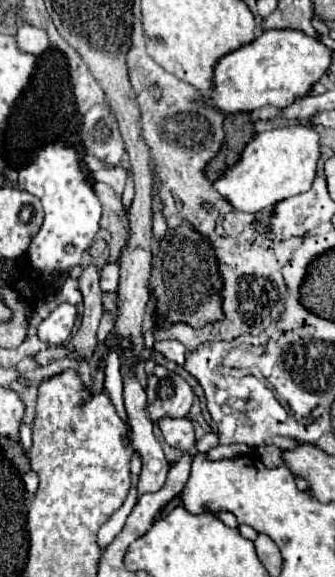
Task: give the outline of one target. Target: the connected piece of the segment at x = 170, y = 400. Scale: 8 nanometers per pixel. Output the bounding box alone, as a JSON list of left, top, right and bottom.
[148,371,194,423]

